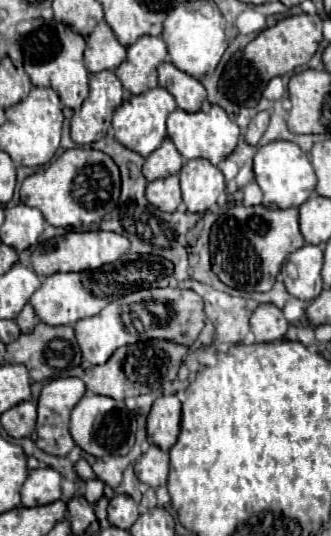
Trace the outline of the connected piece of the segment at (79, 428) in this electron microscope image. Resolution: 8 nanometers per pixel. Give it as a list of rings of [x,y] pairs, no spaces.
[[[86,394],[76,408],[72,410],[70,418],[70,432],[74,442],[88,454],[102,458],[102,456],[126,456],[128,450],[134,446],[132,438],[132,412],[126,408],[124,402],[112,400],[108,396]]]

